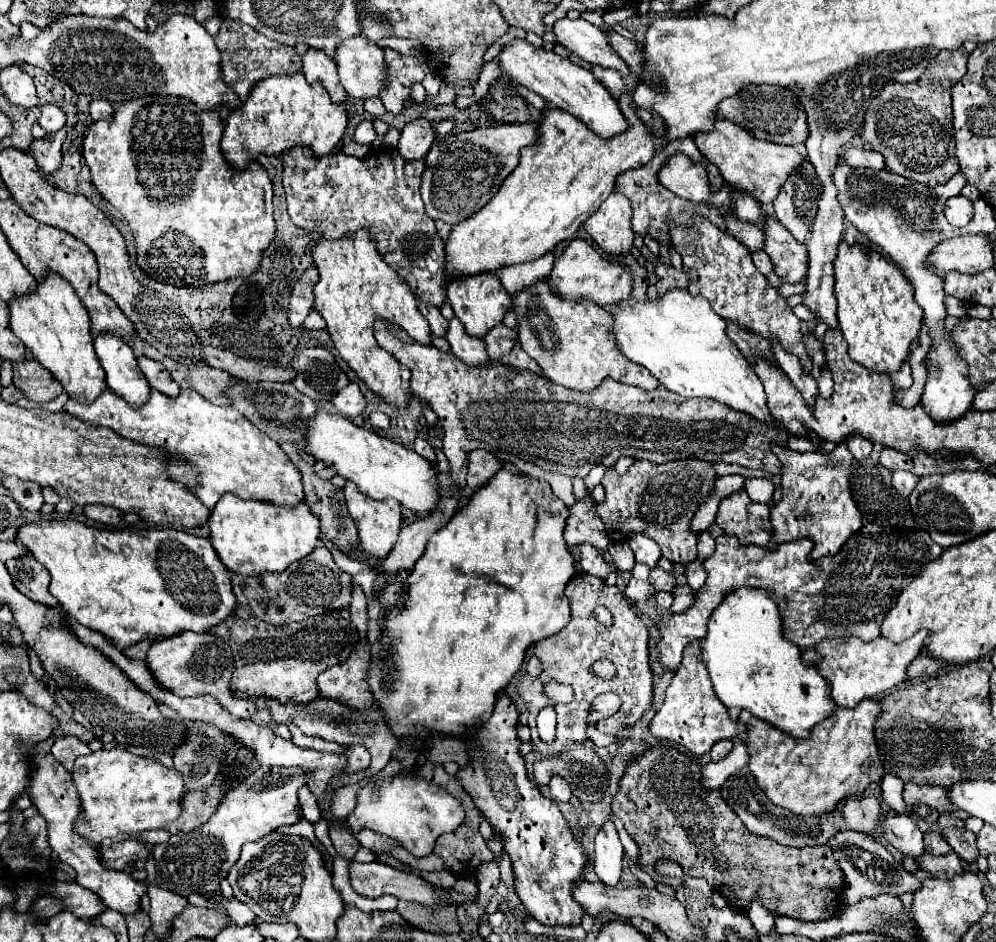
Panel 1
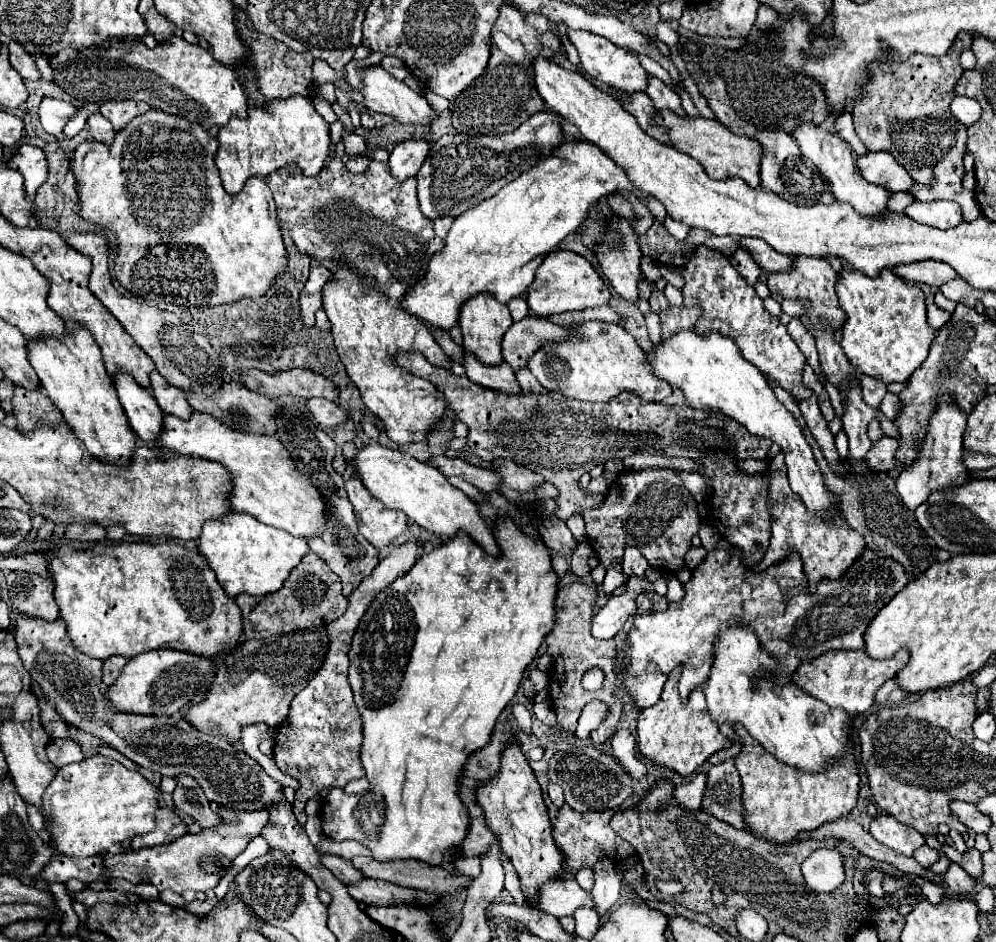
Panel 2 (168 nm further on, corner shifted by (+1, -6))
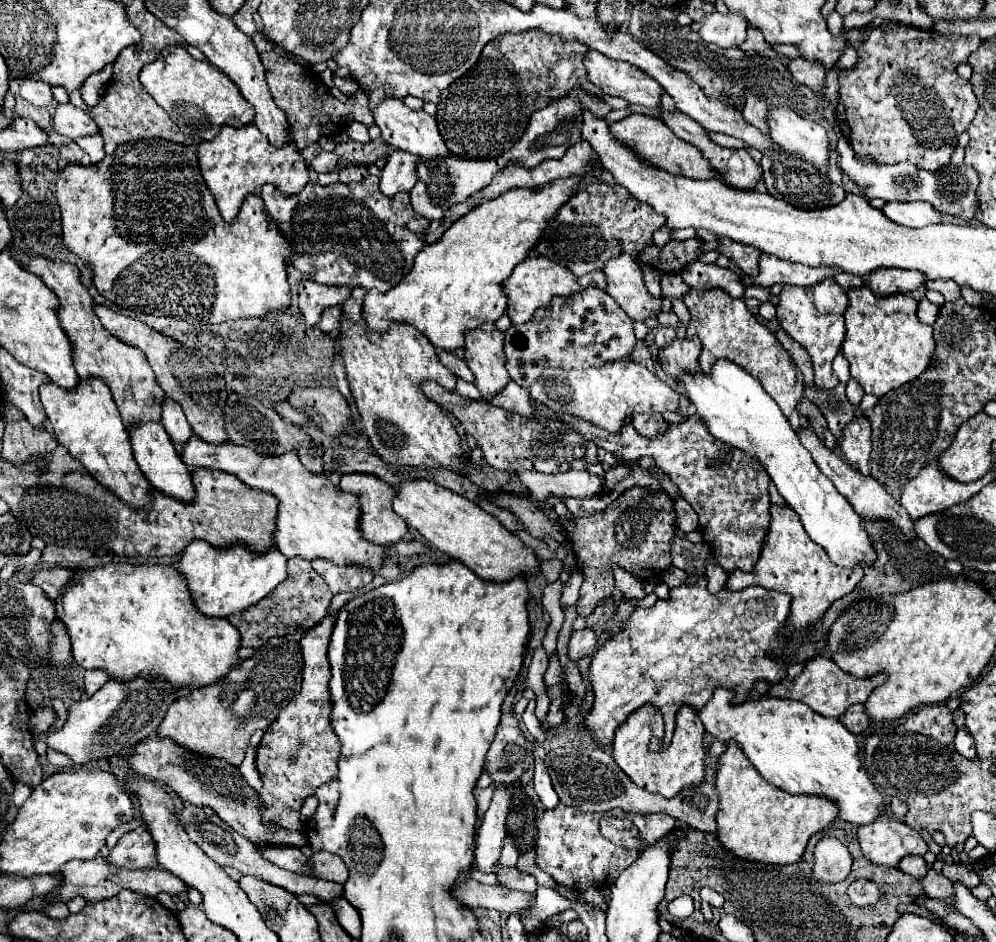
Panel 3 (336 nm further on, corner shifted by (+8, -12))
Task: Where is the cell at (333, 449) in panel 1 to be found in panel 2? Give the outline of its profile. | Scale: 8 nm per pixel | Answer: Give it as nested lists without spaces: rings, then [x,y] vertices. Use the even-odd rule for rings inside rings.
[[[371,443],[357,451],[355,475],[361,477],[369,493],[383,501],[385,507],[403,511],[413,523],[417,523],[425,531],[445,537],[453,537],[459,531],[465,531],[477,545],[481,545],[481,549],[485,549],[487,555],[499,557],[501,551],[495,541],[493,527],[481,519],[477,503],[469,499],[461,489],[453,487],[447,477],[433,465],[421,463],[415,457],[397,449],[387,449],[377,443]]]

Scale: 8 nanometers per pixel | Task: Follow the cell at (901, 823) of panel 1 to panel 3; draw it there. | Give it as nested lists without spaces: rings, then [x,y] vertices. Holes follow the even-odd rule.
[[[888,815],[878,817],[870,825],[860,825],[856,835],[862,853],[876,865],[896,867],[902,857],[924,855],[928,851],[928,845],[918,831]]]

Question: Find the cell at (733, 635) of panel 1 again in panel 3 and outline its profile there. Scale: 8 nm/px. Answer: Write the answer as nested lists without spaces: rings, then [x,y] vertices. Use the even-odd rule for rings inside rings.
[[[718,689],[698,711],[706,731],[720,741],[734,739],[758,773],[776,787],[834,799],[840,807],[840,819],[866,825],[882,815],[884,797],[874,789],[858,759],[856,735],[842,727],[840,719],[822,717],[806,703],[764,695],[740,706],[732,705],[734,691]]]

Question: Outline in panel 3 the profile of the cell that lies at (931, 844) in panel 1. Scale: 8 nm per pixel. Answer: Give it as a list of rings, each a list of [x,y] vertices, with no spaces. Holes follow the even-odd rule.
[[[910,855],[910,857],[904,857],[904,859],[898,863],[898,869],[904,871],[904,873],[908,873],[908,875],[912,875],[912,877],[916,877],[916,879],[920,879],[920,877],[924,877],[924,873],[928,871],[928,865],[926,865],[924,857]]]

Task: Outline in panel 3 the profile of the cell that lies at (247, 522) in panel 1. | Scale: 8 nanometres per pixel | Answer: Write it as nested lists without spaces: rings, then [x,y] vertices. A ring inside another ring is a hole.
[[[198,539],[184,549],[182,559],[178,561],[178,571],[186,577],[196,607],[204,615],[228,617],[258,603],[286,579],[288,557],[278,553],[276,549],[278,547],[272,545],[268,551],[256,553],[248,547],[242,547],[242,543],[236,543],[218,551],[210,547],[210,543]]]

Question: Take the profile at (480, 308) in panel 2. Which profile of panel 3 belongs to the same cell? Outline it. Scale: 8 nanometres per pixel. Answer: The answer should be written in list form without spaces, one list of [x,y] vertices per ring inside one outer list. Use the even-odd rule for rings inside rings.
[[[490,321],[486,327],[476,327],[466,331],[466,363],[474,373],[474,385],[480,389],[482,399],[488,399],[502,391],[510,381],[504,367],[504,333],[496,329]]]

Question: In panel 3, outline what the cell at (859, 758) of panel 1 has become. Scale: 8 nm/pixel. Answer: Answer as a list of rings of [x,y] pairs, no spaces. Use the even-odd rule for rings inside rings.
[[[732,741],[720,755],[716,789],[720,795],[716,835],[730,853],[742,859],[772,865],[796,863],[800,861],[808,839],[830,827],[830,823],[838,817],[838,803],[832,799],[822,799],[820,795],[790,795],[772,783],[766,783],[766,779],[762,779],[762,775],[758,775],[754,765],[746,759],[744,751]]]

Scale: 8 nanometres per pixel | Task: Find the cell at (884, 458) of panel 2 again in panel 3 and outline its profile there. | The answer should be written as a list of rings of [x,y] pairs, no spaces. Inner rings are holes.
[[[866,415],[854,417],[844,427],[844,435],[840,439],[840,449],[846,461],[860,471],[862,475],[870,475],[870,451],[872,451],[872,427]]]

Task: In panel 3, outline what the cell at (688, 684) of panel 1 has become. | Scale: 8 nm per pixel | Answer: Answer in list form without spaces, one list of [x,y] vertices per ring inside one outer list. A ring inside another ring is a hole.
[[[644,705],[638,711],[634,711],[634,715],[630,715],[628,721],[616,731],[612,743],[612,757],[618,763],[618,767],[638,787],[670,799],[678,791],[698,785],[704,779],[704,757],[706,757],[704,733],[706,731],[696,709],[686,705],[676,715],[676,731],[670,745],[666,749],[662,747],[658,751],[650,751],[648,745],[652,739],[664,739],[664,719],[654,705]]]

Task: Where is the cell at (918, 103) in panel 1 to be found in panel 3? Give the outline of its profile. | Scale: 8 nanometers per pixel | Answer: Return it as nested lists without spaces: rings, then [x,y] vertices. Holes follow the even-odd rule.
[[[884,21],[880,27],[872,29],[872,33],[866,37],[864,45],[858,45],[858,31],[850,31],[848,37],[852,41],[852,45],[856,47],[858,51],[858,63],[856,67],[848,69],[848,71],[842,71],[838,75],[838,81],[840,81],[840,101],[838,101],[838,107],[836,107],[836,121],[838,121],[838,127],[842,131],[842,135],[848,139],[848,143],[852,145],[852,149],[856,151],[858,157],[862,155],[870,155],[874,161],[878,163],[914,163],[916,167],[922,167],[926,171],[940,171],[942,167],[946,167],[946,163],[950,163],[950,157],[958,145],[958,137],[962,135],[962,131],[968,129],[970,121],[974,119],[976,115],[976,109],[978,109],[978,101],[976,101],[976,95],[972,91],[972,85],[970,81],[964,81],[962,77],[958,77],[956,73],[956,67],[958,63],[962,61],[968,61],[968,57],[978,49],[980,45],[980,37],[974,37],[974,35],[938,35],[938,31],[934,29],[918,29],[914,25],[906,25],[906,23],[896,23],[896,21]]]

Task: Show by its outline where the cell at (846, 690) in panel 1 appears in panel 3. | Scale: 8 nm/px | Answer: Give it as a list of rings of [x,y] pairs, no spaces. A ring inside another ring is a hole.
[[[818,655],[818,657],[810,659],[810,663],[806,663],[804,671],[798,677],[794,677],[794,679],[786,677],[786,679],[782,679],[782,683],[772,685],[768,695],[802,701],[808,707],[812,707],[816,713],[824,715],[824,717],[840,717],[842,711],[846,711],[848,707],[852,707],[856,703],[864,703],[870,697],[870,693],[878,685],[882,685],[886,679],[888,679],[886,673],[878,673],[874,677],[862,677],[862,679],[860,677],[852,677],[850,673],[842,671],[832,659],[828,659],[824,655]]]

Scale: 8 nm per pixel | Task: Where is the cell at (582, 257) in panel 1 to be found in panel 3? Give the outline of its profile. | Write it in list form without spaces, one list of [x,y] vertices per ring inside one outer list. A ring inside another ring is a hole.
[[[528,257],[522,263],[516,265],[512,275],[506,279],[506,295],[508,295],[508,309],[506,313],[512,319],[512,325],[522,325],[534,317],[534,311],[548,307],[550,299],[554,297],[566,297],[572,293],[582,291],[578,277],[574,277],[572,271],[566,271],[566,267],[554,263],[546,257]]]

